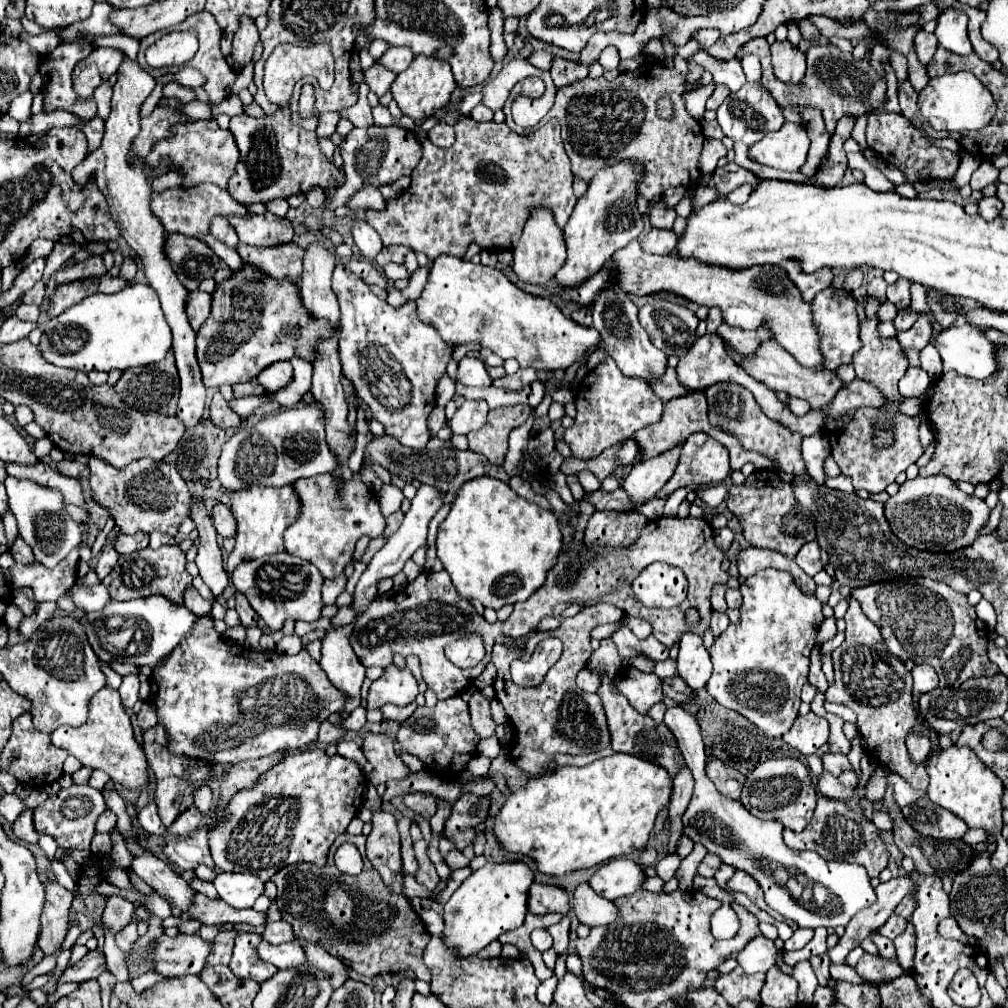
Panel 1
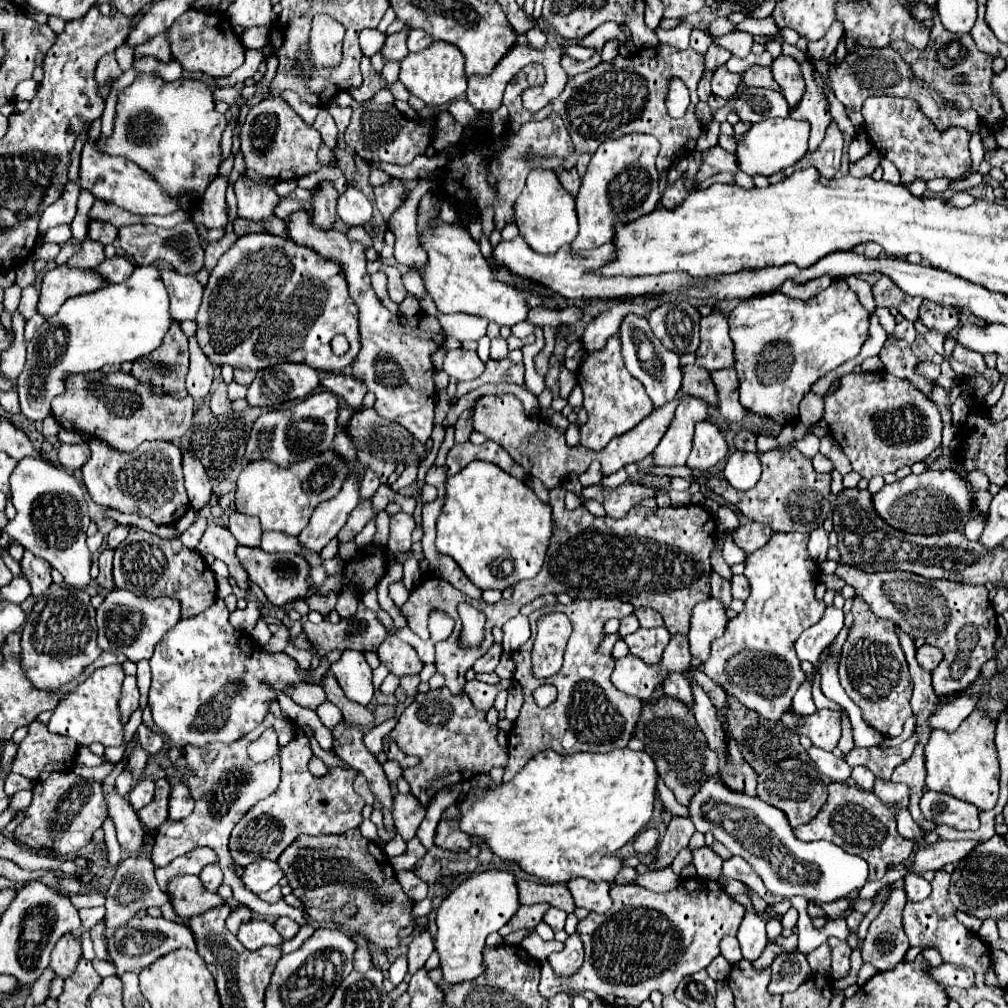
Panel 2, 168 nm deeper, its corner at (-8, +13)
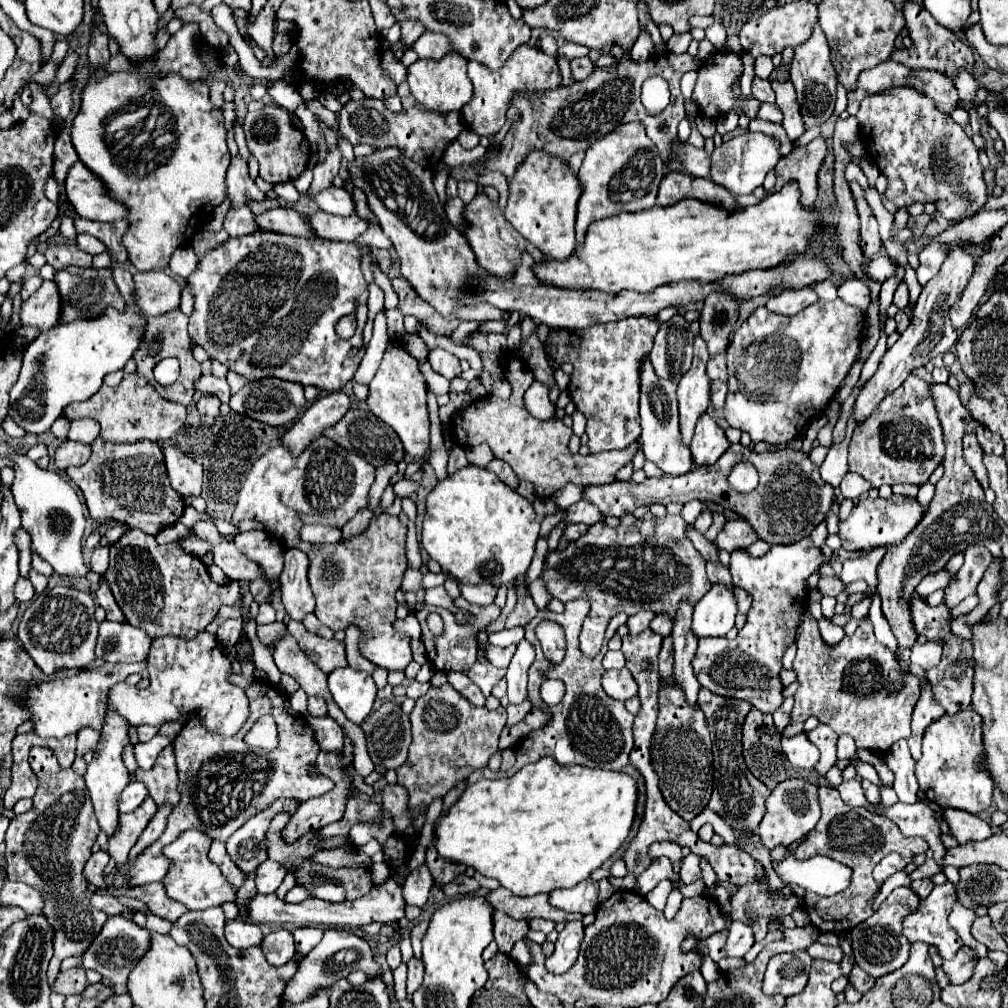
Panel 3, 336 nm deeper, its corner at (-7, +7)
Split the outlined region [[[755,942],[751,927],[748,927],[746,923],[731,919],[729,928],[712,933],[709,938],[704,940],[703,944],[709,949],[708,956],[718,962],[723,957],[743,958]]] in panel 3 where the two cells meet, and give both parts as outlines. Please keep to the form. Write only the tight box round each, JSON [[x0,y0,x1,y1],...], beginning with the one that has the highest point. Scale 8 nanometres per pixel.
[[724,920,755,958],[703,928,728,962]]

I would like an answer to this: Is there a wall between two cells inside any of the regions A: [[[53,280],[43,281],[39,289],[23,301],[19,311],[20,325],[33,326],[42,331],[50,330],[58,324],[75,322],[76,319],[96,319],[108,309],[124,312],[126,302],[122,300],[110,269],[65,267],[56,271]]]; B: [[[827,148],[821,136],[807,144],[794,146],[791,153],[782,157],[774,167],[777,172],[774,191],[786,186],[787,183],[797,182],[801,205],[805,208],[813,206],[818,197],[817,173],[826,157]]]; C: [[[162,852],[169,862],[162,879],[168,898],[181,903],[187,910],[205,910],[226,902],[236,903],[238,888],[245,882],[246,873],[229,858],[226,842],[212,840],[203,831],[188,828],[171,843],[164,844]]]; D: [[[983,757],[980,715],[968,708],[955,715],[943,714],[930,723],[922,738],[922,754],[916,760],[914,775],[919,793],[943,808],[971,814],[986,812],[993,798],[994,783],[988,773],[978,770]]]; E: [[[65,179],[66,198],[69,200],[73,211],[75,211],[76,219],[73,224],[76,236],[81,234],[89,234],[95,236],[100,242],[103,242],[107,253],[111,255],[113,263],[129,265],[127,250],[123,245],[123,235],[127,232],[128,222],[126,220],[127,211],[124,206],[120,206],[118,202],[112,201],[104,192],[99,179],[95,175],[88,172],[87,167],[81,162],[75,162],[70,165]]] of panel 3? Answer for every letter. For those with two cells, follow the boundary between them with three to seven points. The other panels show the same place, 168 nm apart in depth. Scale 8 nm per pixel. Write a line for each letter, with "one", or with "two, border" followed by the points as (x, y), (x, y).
A: two, border (53, 279), (59, 297), (59, 323)
B: one
C: two, border (212, 840), (207, 851), (208, 858), (237, 888)
D: one
E: two, border (76, 218), (80, 217), (95, 221), (111, 221), (124, 218)

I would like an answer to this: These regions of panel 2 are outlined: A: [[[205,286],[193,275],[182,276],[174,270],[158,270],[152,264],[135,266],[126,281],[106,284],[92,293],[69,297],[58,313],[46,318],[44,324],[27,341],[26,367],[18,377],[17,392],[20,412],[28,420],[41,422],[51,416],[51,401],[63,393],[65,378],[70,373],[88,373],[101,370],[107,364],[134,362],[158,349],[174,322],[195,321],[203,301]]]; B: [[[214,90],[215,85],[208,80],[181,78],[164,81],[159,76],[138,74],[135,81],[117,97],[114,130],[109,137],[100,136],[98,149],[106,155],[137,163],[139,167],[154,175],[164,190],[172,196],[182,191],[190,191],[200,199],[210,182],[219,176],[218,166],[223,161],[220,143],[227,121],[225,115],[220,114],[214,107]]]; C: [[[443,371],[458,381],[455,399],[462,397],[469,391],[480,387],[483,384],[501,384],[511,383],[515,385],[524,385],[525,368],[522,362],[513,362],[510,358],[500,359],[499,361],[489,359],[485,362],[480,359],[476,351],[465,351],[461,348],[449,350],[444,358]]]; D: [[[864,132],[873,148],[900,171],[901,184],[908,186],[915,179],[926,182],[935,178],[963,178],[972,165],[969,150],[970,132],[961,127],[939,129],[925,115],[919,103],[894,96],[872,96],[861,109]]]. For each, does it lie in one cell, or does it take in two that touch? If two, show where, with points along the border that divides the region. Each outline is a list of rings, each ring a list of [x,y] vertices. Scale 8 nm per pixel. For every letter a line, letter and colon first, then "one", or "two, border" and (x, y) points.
A: two, border (161, 271), (161, 280), (169, 298), (169, 312), (175, 321)
B: one
C: two, border (485, 364), (484, 370), (478, 377), (469, 381), (458, 382)
D: one

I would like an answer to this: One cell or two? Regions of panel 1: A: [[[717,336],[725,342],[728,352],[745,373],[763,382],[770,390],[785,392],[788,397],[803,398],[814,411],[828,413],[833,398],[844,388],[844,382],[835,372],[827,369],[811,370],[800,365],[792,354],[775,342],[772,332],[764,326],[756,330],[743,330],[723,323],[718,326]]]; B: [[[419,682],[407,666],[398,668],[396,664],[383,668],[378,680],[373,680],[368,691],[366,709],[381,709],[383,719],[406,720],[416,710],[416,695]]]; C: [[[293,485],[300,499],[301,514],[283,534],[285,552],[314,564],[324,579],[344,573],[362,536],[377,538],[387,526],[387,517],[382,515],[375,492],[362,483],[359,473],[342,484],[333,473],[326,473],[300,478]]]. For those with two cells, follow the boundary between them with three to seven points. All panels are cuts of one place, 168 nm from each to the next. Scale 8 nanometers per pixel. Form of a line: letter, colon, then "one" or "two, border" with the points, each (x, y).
A: two, border (774, 340), (766, 340), (753, 353), (747, 356), (736, 354), (727, 347)
B: two, border (414, 701), (404, 705), (389, 702), (380, 708)
C: one

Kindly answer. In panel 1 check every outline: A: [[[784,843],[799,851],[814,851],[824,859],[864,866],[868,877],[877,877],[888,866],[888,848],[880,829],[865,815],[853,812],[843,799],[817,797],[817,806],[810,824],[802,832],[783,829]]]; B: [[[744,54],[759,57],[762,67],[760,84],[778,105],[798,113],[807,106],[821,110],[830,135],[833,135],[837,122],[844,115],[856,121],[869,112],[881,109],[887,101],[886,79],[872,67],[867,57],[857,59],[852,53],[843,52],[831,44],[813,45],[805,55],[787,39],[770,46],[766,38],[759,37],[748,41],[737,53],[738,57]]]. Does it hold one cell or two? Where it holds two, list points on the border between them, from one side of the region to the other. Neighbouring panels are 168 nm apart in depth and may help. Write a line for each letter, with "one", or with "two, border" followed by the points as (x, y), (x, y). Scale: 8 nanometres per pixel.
A: one
B: two, border (771, 46), (772, 73), (787, 84), (794, 84), (803, 77), (806, 68), (805, 55)

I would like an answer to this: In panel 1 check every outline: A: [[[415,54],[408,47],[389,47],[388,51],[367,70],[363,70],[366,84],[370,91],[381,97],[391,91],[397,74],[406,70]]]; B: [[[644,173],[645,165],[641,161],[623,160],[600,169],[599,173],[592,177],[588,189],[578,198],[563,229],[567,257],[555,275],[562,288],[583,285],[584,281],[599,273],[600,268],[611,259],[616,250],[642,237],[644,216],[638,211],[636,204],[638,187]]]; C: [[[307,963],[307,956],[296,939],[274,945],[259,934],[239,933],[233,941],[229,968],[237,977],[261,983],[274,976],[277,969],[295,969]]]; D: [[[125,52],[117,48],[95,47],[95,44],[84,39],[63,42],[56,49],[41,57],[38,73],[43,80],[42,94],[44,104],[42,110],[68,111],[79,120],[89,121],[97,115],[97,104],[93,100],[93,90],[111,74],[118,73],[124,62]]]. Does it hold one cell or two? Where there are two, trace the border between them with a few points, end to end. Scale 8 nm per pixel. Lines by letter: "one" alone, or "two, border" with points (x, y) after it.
A: two, border (379, 60), (380, 64), (391, 69), (396, 74)
B: one
C: two, border (261, 939), (255, 947), (255, 951), (264, 961), (268, 961), (276, 969)
D: two, border (95, 47), (73, 68), (71, 74), (73, 90), (81, 97), (92, 97)

